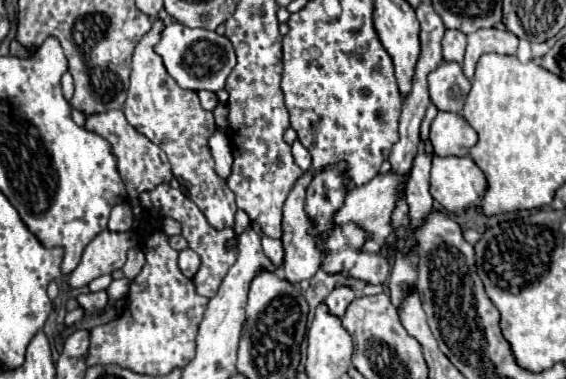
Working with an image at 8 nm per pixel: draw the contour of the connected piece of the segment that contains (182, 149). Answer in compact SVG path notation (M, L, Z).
M155 21L153 29L135 47L131 87L127 91L123 113L139 133L147 135L149 141L153 141L167 153L175 179L181 183L181 189L187 193L187 197L203 211L209 225L215 229L229 229L233 227L237 205L235 195L233 191L229 191L225 179L215 173L215 163L207 143L217 129L213 113L205 111L199 105L195 91L181 89L177 81L165 73L161 57L153 51L153 43L157 43L161 27L163 21Z

